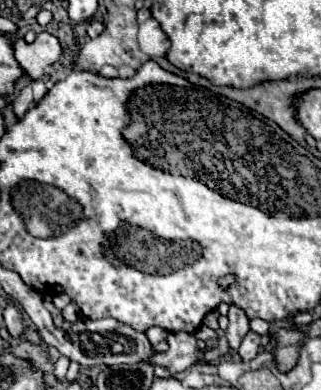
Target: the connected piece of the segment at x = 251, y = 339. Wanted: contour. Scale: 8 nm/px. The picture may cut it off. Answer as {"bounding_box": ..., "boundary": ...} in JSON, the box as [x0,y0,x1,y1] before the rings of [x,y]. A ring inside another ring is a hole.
{"bounding_box":[239,331,271,361],"boundary":[[[249,331],[249,333],[243,337],[241,345],[239,345],[239,357],[241,357],[241,361],[251,361],[263,347],[269,345],[269,341],[271,341],[271,335],[269,335],[269,333],[259,335],[259,333]]]}

